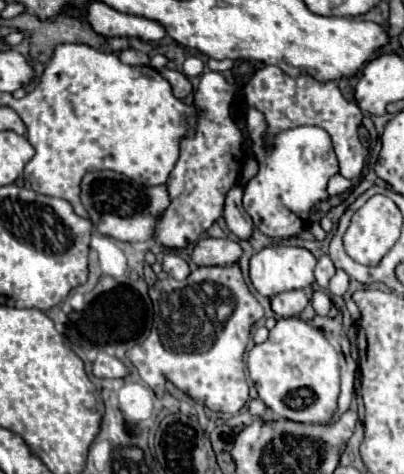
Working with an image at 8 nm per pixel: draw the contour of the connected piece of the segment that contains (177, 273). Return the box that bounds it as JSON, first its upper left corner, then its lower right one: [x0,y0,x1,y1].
[164,252,190,280]

